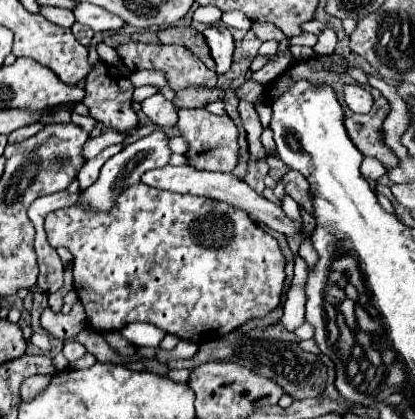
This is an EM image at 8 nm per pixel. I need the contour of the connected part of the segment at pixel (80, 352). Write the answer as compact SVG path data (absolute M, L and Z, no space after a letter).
M66 342L62 352L64 352L66 360L72 364L72 362L76 362L78 358L82 358L86 354L86 348L82 344L78 344L78 342Z

